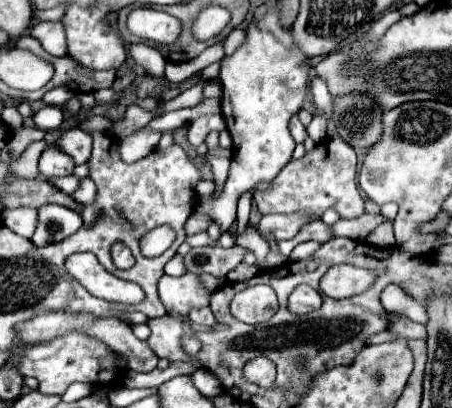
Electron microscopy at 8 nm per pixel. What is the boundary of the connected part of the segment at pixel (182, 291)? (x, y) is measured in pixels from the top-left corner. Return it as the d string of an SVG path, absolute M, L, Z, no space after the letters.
M164 274L158 284L158 294L166 310L176 310L180 314L188 314L192 308L208 306L210 300L210 292L200 288L194 274L184 274L180 278Z

